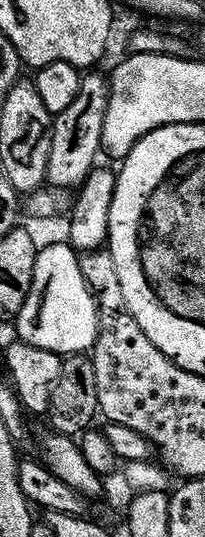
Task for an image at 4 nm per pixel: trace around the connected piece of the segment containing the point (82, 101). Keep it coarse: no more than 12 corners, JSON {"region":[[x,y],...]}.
{"region":[[81,74],[54,116],[47,186],[76,189],[97,166],[109,80]]}

